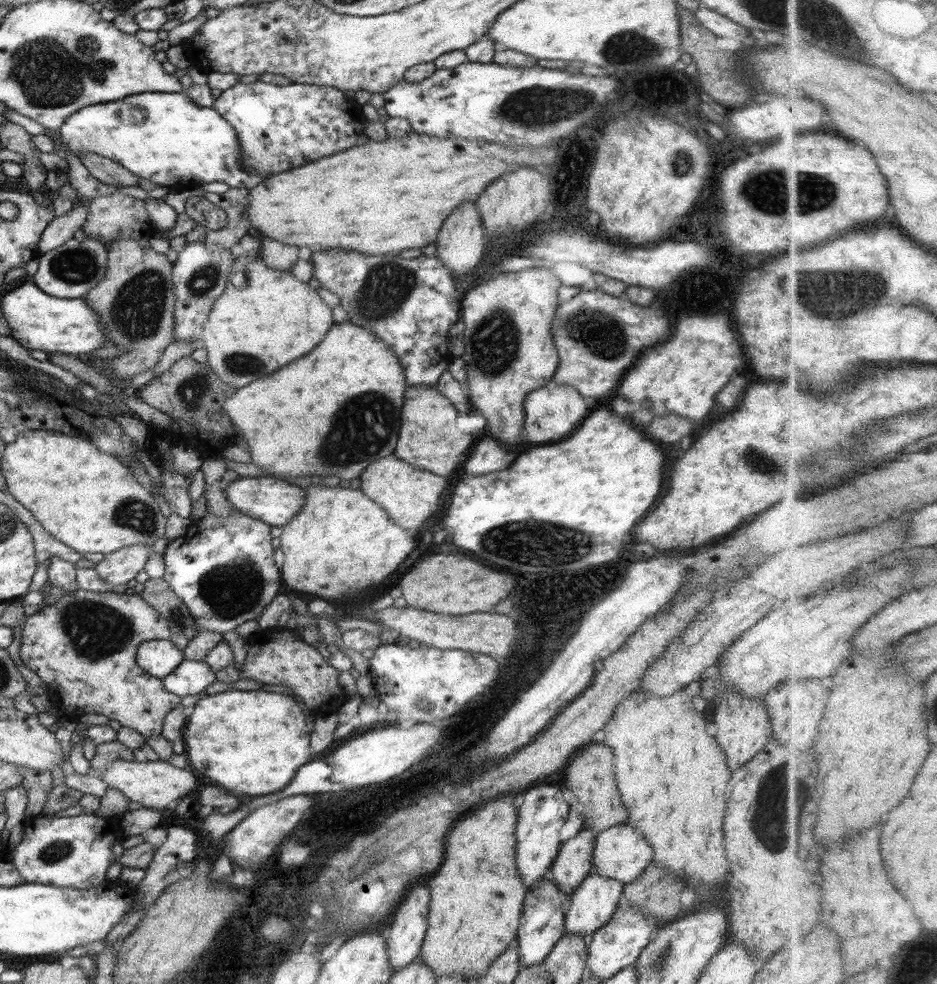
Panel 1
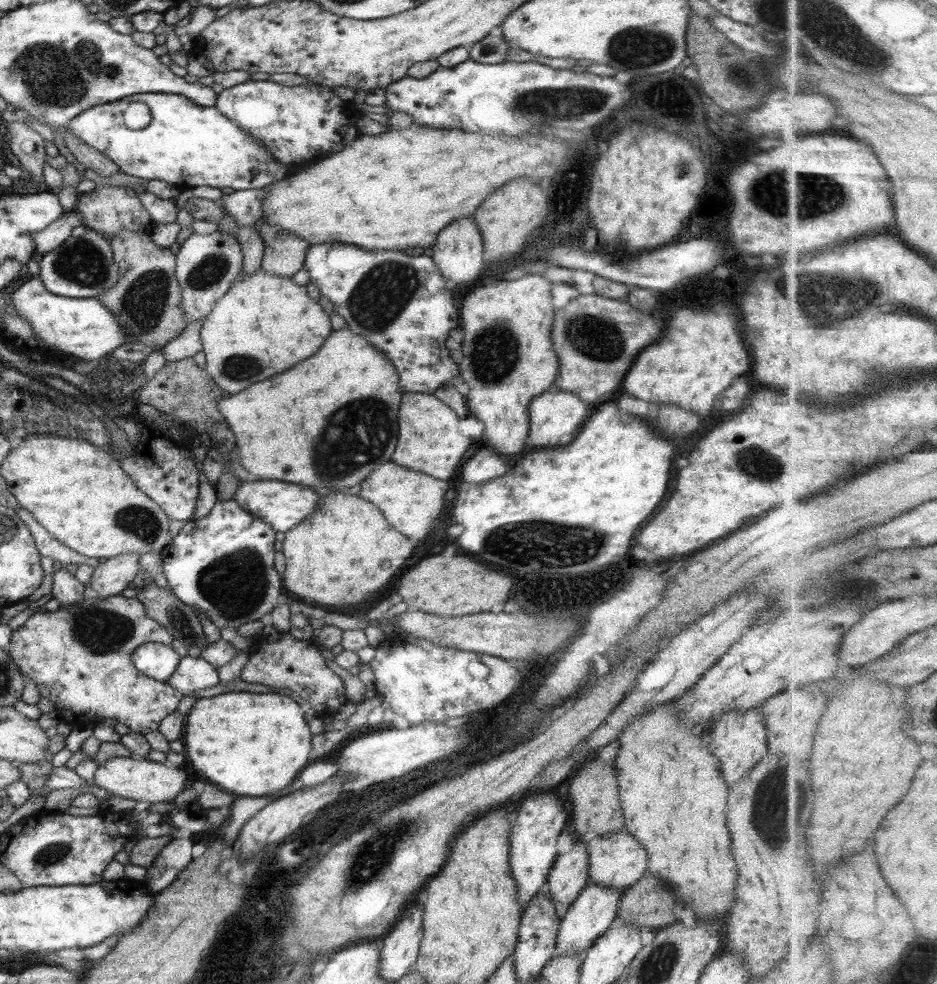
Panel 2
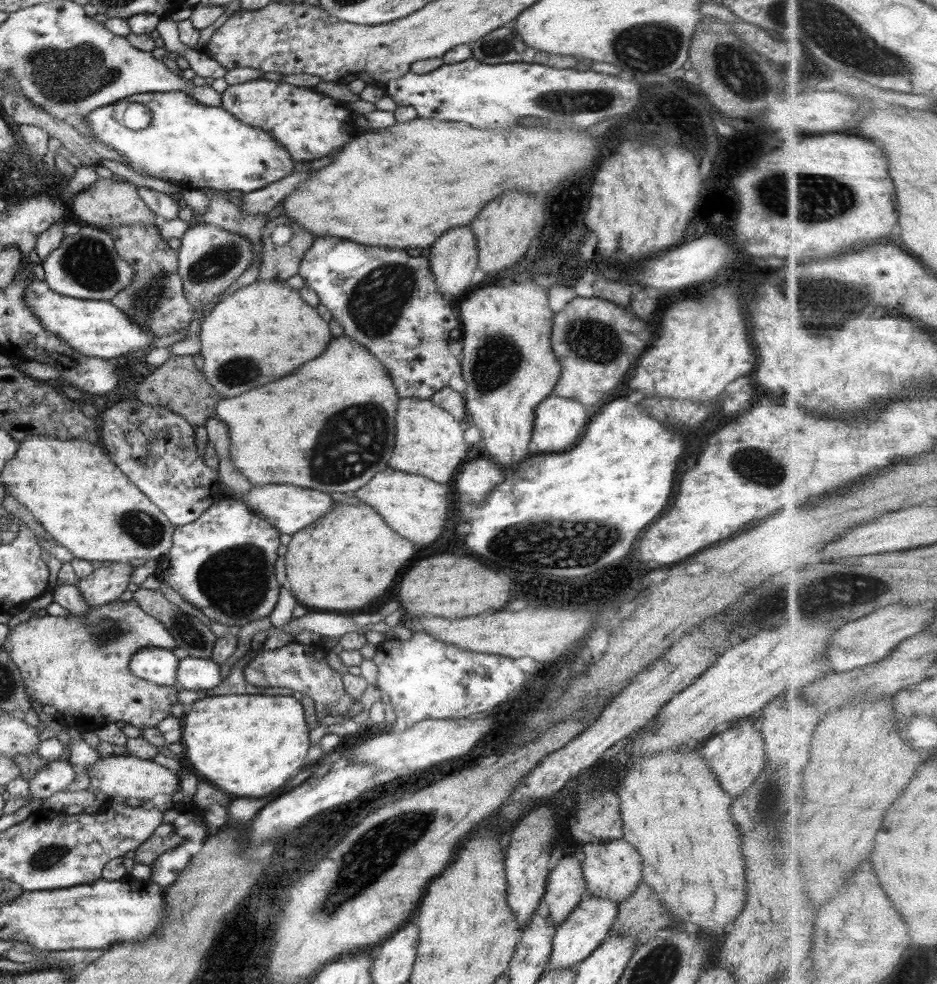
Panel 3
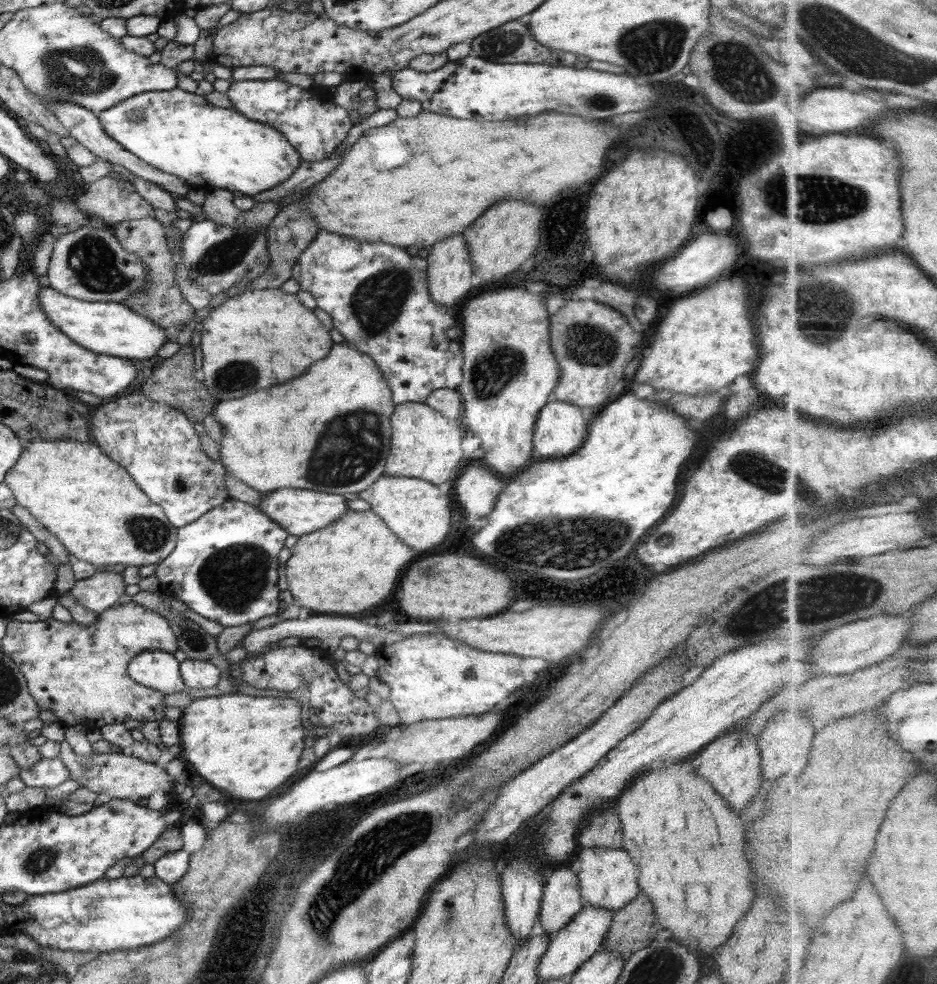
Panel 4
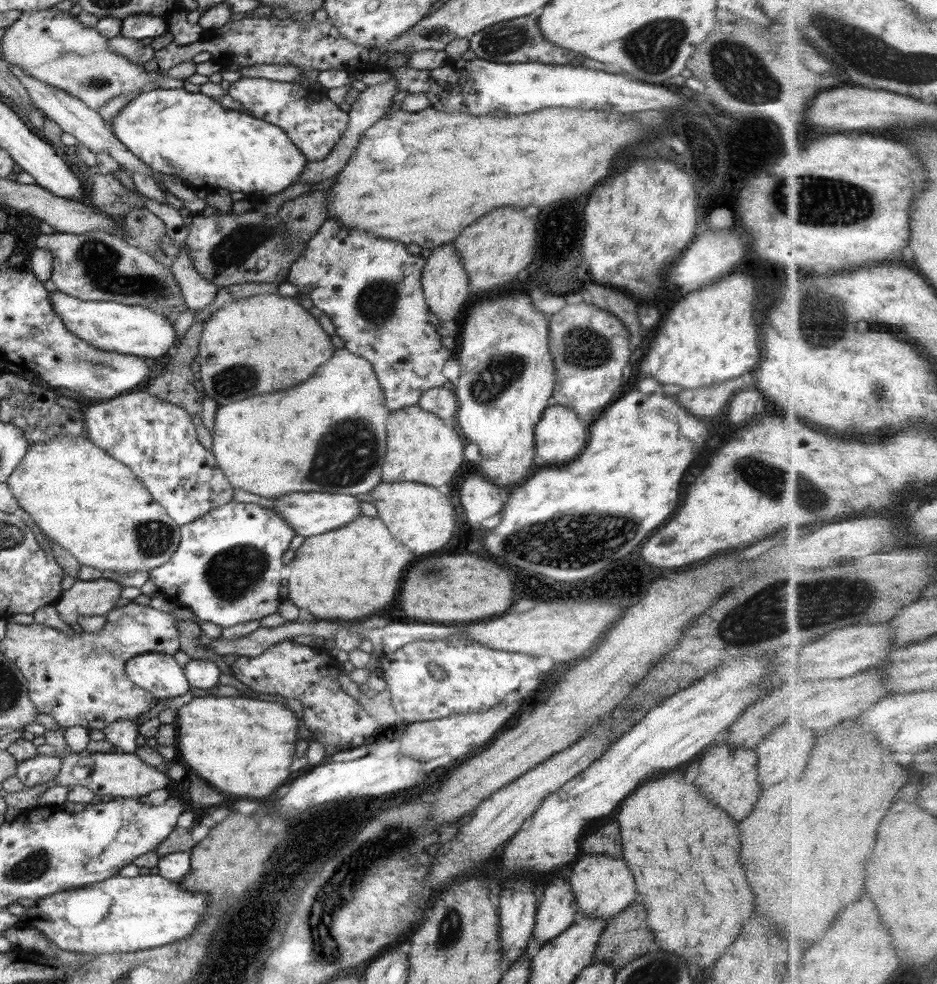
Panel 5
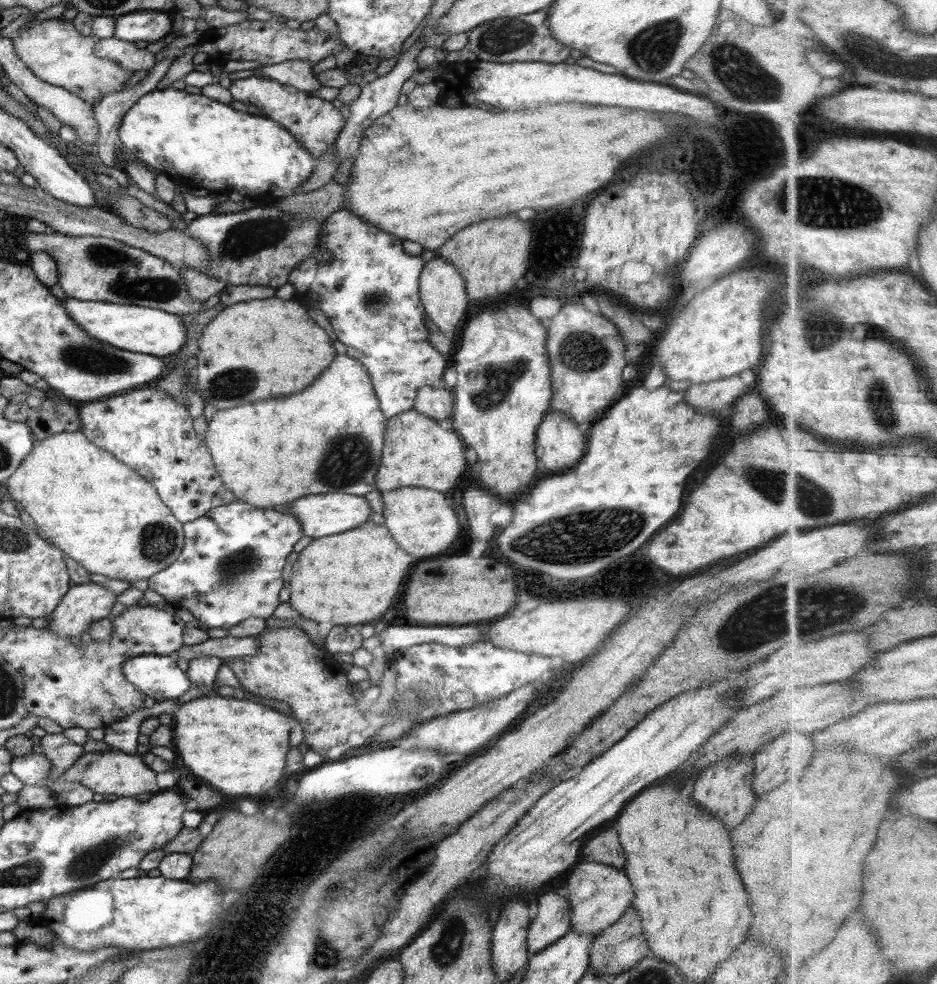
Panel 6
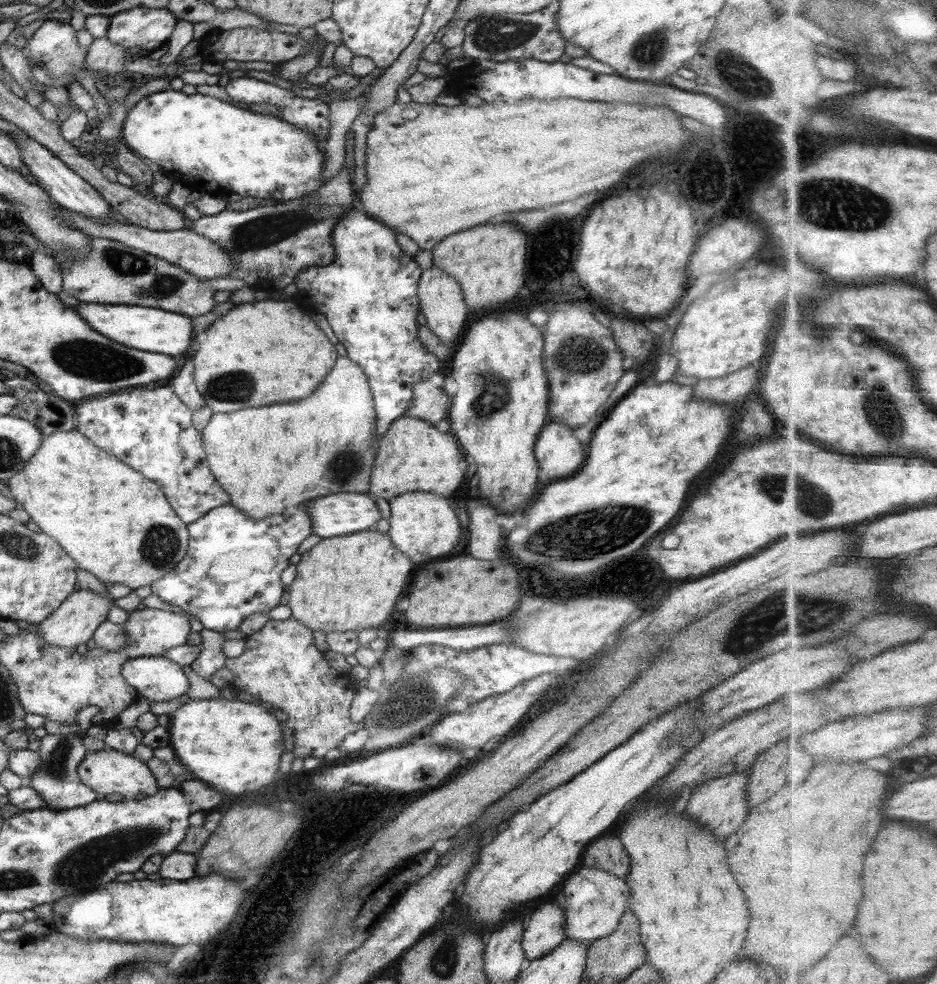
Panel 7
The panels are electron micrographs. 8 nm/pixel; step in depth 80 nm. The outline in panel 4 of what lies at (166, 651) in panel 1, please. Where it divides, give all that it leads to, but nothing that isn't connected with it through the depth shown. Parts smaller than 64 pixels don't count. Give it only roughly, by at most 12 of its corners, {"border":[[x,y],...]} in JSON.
{"border":[[141,652],[127,671],[166,695],[186,690],[173,653]]}

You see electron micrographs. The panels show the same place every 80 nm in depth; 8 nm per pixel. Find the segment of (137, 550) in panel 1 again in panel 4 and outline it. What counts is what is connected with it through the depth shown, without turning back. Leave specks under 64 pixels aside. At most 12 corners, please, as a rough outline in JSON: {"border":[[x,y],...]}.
{"border":[[98,572],[77,580],[73,599],[96,614],[118,605],[122,574]]}

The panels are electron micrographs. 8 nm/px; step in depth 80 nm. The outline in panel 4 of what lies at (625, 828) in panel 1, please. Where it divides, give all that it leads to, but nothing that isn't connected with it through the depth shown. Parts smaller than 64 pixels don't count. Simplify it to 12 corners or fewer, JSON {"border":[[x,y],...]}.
{"border":[[582,847],[588,905],[615,911],[641,891],[624,848]]}

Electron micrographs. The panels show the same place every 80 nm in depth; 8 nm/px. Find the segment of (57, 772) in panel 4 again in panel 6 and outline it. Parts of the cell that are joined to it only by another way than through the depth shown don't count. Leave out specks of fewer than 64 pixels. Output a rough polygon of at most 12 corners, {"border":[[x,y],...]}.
{"border":[[44,754],[14,756],[10,773],[40,785],[52,772]]}

